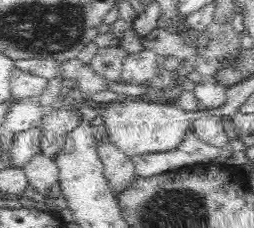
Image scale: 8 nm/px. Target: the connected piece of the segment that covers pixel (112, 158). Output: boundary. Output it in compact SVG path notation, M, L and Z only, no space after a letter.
M108 142L97 145L97 153L103 164L103 174L114 194L120 195L135 181L134 163L120 149Z

